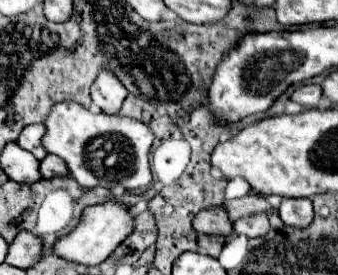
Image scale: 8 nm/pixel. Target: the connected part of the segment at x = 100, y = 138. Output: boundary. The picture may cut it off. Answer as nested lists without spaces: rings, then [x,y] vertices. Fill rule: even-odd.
[[[63,100],[53,104],[45,120],[45,128],[45,150],[59,156],[67,164],[69,174],[83,188],[103,186],[113,190],[121,186],[129,192],[137,188],[147,188],[151,184],[149,148],[153,144],[153,132],[141,120],[119,114],[109,116],[105,112],[93,114],[73,100]]]

